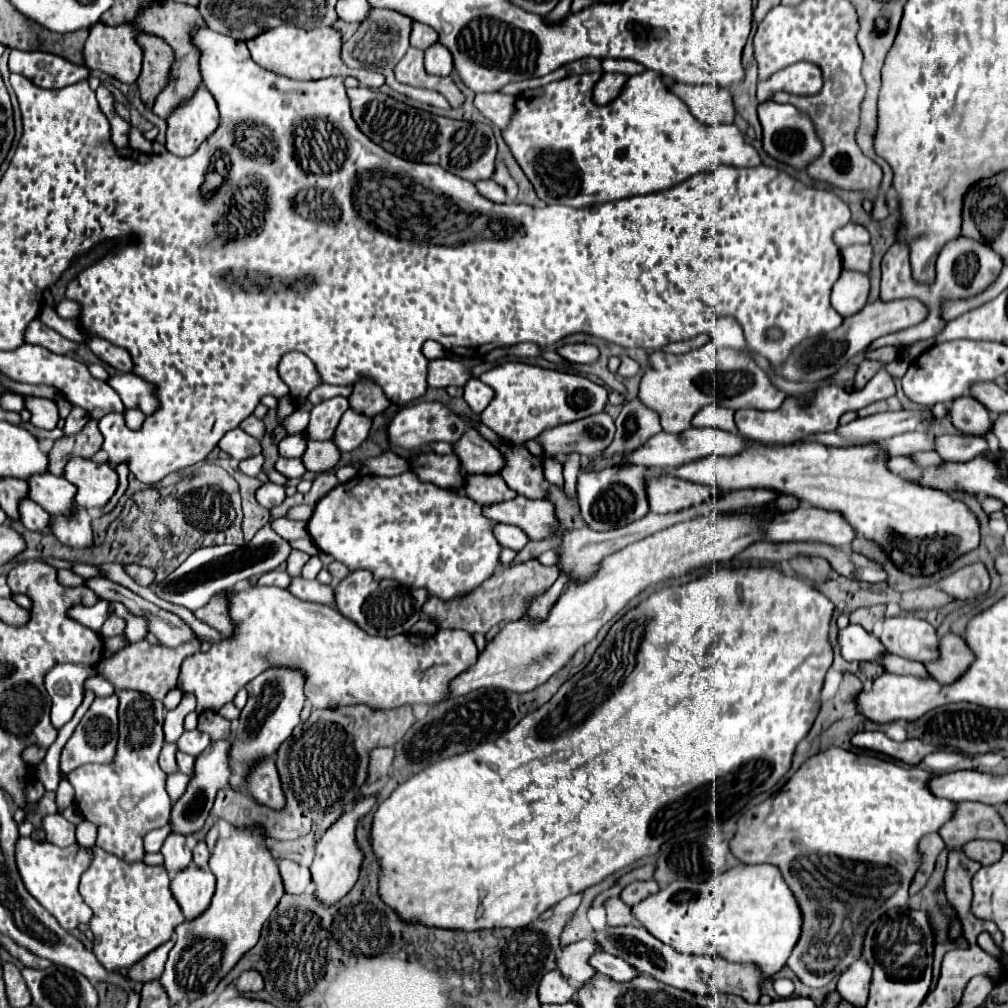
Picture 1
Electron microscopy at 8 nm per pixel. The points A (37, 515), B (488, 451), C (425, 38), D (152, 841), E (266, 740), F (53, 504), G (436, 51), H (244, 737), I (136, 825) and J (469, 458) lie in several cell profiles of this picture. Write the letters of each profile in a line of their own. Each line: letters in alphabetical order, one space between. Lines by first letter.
A
B J
C
D
E H
F
G
I

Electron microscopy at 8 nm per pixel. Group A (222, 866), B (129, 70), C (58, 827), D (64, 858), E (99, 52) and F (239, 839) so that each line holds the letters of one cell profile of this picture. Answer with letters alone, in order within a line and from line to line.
A F
B E
C
D

